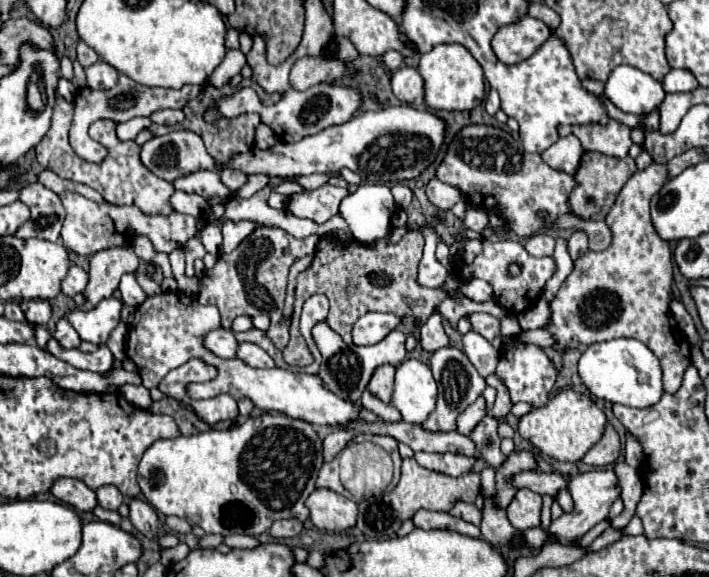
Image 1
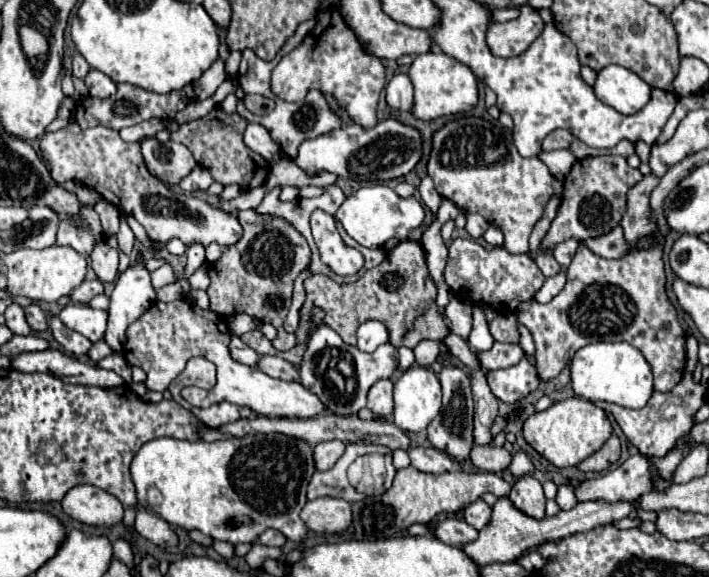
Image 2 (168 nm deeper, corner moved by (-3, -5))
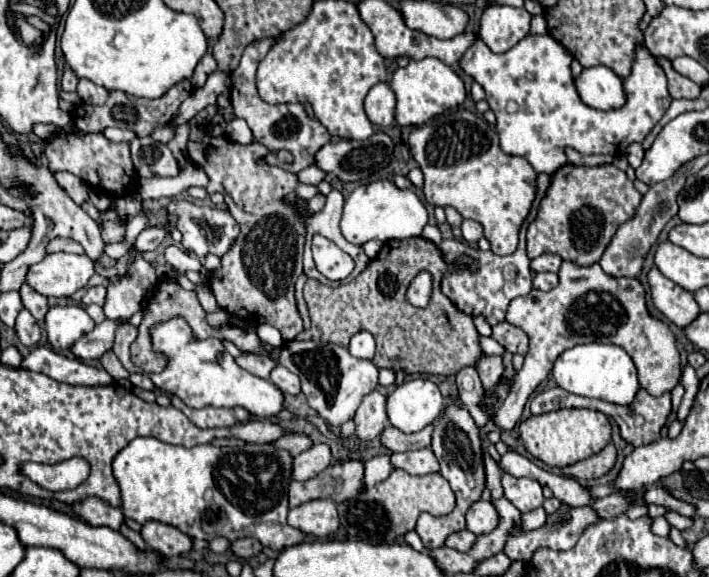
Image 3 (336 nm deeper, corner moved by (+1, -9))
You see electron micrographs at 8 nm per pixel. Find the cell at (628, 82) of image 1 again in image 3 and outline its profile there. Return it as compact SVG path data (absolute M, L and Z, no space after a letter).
M589 67L575 79L579 97L593 109L611 111L625 105L623 79L609 67Z

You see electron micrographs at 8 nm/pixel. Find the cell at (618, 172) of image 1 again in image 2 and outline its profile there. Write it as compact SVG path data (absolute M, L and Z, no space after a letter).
M617 155L587 157L577 161L563 181L561 205L555 219L551 221L551 227L541 239L541 251L549 253L565 239L577 239L579 243L583 243L587 239L609 233L621 223L621 217L627 209L627 191L641 179L643 175L639 173L639 169L631 169L627 161Z

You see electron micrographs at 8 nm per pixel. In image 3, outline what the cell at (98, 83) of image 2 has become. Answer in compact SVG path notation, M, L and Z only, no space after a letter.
M79 79L77 95L79 95L85 103L91 103L91 105L103 105L103 103L107 101L109 91L107 91L105 87L95 85L95 83L89 81L89 79Z

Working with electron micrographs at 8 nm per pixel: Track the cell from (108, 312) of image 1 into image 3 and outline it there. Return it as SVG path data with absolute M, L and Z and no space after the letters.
M59 305L51 307L45 319L45 331L49 343L55 349L67 349L71 343L93 331L95 321L79 305Z

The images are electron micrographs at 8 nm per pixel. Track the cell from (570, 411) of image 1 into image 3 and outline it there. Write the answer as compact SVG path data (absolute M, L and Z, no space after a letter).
M557 409L551 413L531 415L519 425L519 437L525 449L547 463L549 467L567 467L577 461L583 461L595 453L599 453L611 441L611 425L609 419L599 411L589 409Z

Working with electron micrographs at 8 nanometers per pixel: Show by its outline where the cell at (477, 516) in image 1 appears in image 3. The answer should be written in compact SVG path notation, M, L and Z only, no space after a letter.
M477 501L467 511L467 529L475 535L489 533L497 527L499 515L489 501Z

